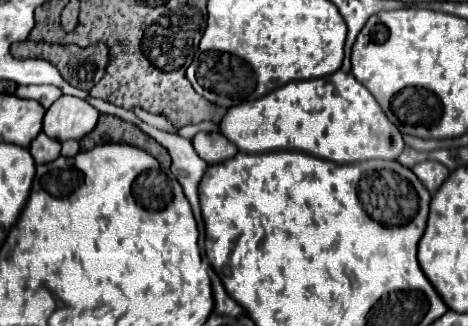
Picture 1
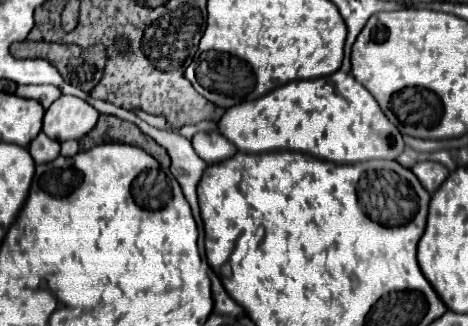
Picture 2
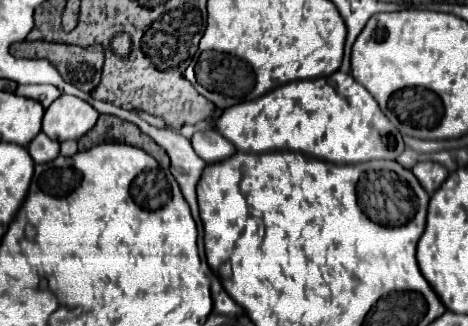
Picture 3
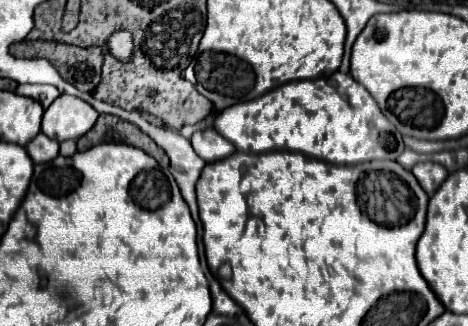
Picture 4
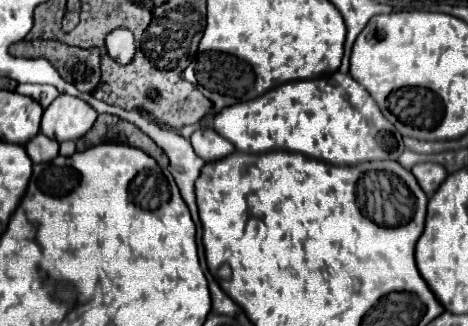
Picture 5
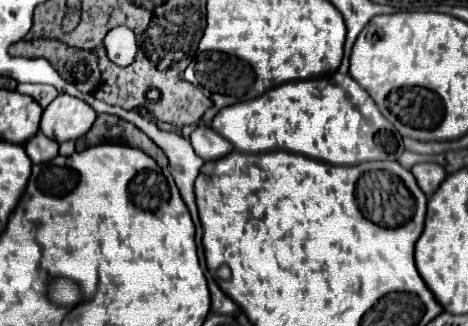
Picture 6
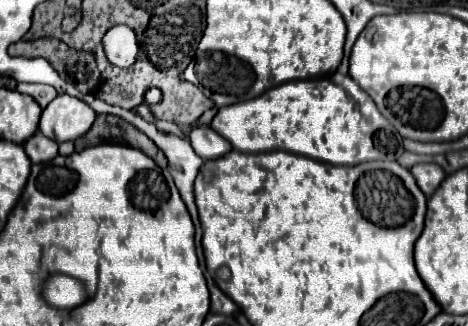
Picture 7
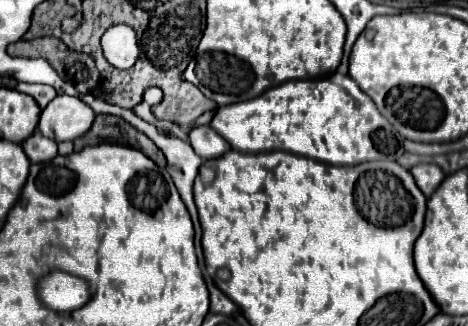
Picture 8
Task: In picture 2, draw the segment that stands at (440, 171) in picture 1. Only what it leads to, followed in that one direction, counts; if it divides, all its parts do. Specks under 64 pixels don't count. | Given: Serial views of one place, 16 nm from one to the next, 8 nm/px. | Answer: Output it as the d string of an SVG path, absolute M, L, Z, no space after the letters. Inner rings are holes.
M420 162L412 168L412 172L420 180L420 184L428 190L428 194L434 194L440 188L440 184L448 178L448 170L438 162Z

